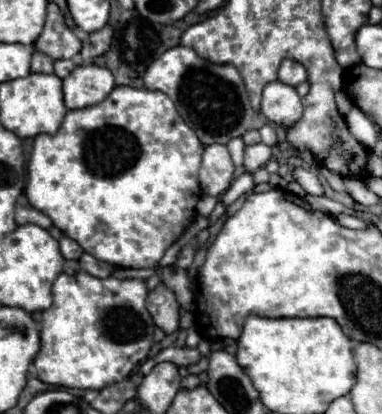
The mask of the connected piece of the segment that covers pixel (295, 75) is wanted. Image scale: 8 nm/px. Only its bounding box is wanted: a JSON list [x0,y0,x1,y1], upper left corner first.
[278,59,308,87]

